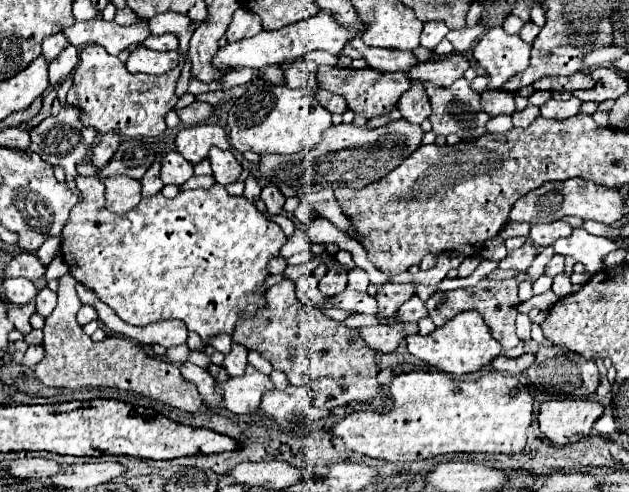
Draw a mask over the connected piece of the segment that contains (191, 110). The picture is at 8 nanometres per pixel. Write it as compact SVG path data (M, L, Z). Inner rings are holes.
M193 102L181 110L177 110L177 116L181 118L183 126L193 126L193 124L201 124L209 118L211 114L211 106L205 102Z

